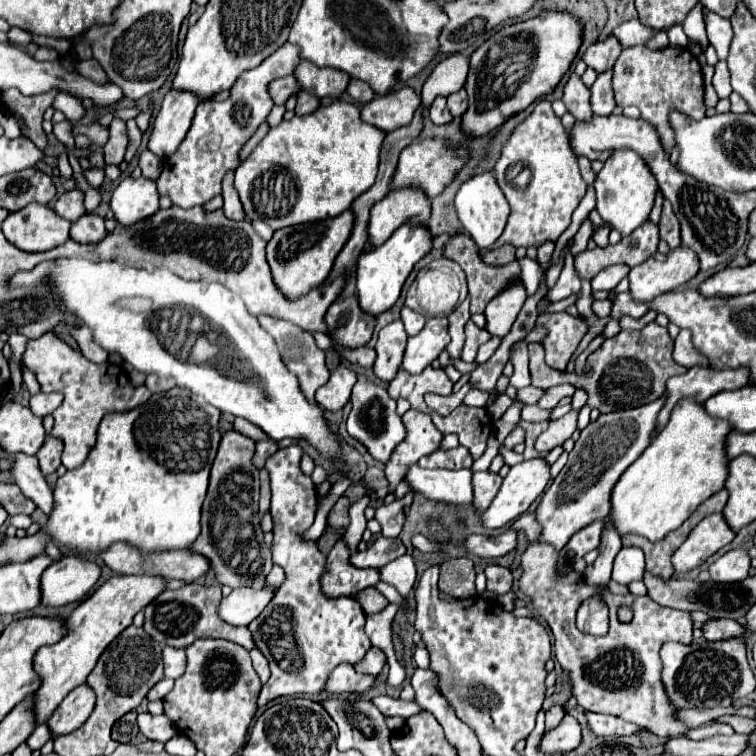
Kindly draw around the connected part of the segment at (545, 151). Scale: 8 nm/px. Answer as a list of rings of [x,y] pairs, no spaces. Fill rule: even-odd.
[[[539,102],[535,112],[513,130],[501,150],[493,174],[511,206],[511,216],[501,240],[497,240],[489,250],[497,250],[505,244],[515,248],[539,248],[547,240],[557,242],[571,224],[571,214],[587,190],[587,184],[579,174],[577,158],[569,148],[565,128],[553,114],[551,102]]]

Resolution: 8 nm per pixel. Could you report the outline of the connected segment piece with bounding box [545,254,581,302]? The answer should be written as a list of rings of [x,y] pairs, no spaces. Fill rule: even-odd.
[[[567,254],[565,268],[563,268],[557,284],[545,294],[545,300],[557,302],[557,300],[563,300],[563,298],[567,298],[571,294],[579,294],[579,290],[581,290],[581,282],[579,282],[575,266],[573,266],[573,256]]]

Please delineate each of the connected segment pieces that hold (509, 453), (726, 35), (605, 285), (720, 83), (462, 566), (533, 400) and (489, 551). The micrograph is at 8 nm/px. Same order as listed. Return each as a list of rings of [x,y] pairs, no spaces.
[[[503,446],[499,448],[498,454],[503,457],[504,464],[510,467],[524,461],[524,457],[522,454],[519,454],[512,449],[508,450]]]
[[[707,12],[705,14],[705,28],[707,28],[709,44],[717,50],[719,60],[725,60],[729,54],[731,40],[733,40],[731,22],[725,18],[719,18],[713,12]]]
[[[615,264],[615,266],[609,266],[609,268],[605,268],[603,272],[599,272],[593,280],[591,280],[591,288],[593,290],[613,290],[617,284],[619,284],[619,280],[623,278],[623,276],[627,276],[629,274],[629,268],[625,266],[625,264]]]
[[[717,62],[715,66],[715,76],[713,76],[713,88],[719,98],[729,98],[731,94],[731,84],[729,84],[729,70],[727,62]]]
[[[455,558],[441,564],[439,590],[455,598],[475,596],[475,570],[469,558]]]
[[[527,386],[527,388],[521,388],[517,390],[517,396],[515,400],[523,402],[523,404],[537,404],[537,400],[543,396],[543,390],[535,388],[535,386]]]
[[[505,530],[499,536],[469,536],[467,548],[471,554],[481,558],[501,558],[515,550],[517,546],[517,532]]]

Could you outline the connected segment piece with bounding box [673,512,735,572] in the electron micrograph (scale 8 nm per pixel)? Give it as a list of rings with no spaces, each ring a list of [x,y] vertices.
[[[721,512],[709,514],[691,530],[689,538],[673,554],[675,572],[685,572],[701,566],[709,556],[727,546],[733,538],[735,532],[727,524],[725,516]]]

